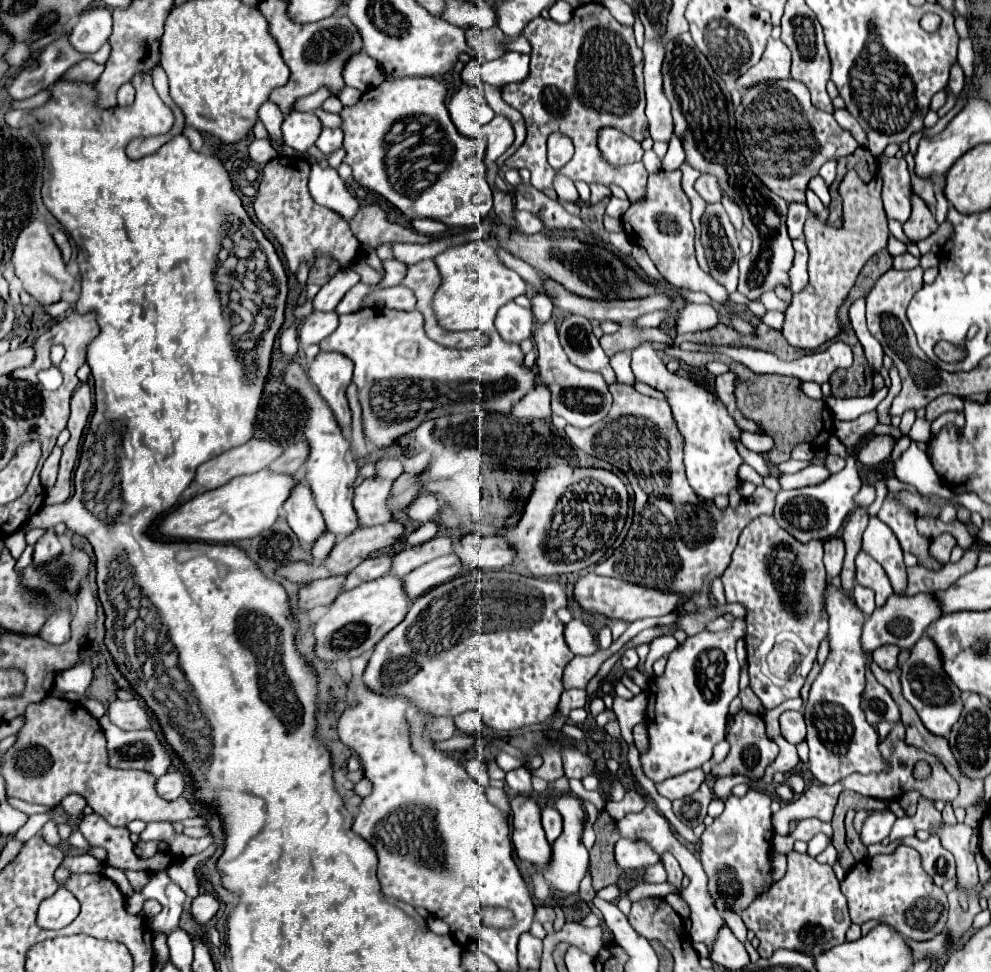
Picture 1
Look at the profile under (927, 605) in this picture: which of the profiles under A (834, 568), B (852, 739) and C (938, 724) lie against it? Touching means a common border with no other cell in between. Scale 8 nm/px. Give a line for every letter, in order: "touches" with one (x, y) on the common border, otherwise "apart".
A: apart
B: touches (861, 638)
C: touches (917, 641)

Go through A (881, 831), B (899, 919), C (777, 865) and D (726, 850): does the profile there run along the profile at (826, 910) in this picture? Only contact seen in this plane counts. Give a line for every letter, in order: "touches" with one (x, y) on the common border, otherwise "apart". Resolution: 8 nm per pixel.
A: apart
B: touches (847, 901)
C: touches (784, 872)
D: touches (755, 897)

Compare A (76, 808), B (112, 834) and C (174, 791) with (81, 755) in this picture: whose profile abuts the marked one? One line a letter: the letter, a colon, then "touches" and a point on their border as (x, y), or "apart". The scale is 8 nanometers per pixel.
A: touches (76, 793)
B: touches (107, 821)
C: touches (162, 796)

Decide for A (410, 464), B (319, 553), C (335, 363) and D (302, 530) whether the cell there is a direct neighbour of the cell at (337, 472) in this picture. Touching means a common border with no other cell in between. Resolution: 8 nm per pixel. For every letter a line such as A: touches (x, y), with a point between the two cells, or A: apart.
A: apart
B: touches (332, 534)
C: touches (325, 400)
D: touches (315, 502)

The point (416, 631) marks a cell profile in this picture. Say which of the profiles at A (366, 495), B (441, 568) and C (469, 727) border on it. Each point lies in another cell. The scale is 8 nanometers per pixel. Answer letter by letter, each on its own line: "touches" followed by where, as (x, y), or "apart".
A: apart
B: touches (438, 585)
C: touches (475, 710)

